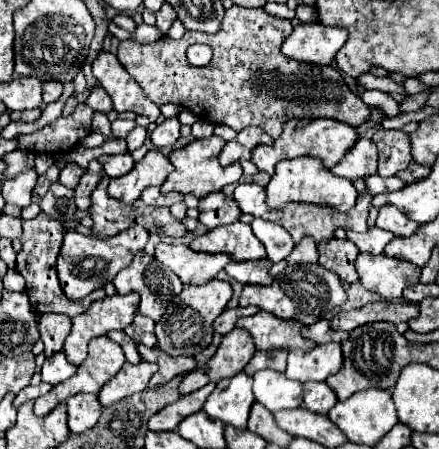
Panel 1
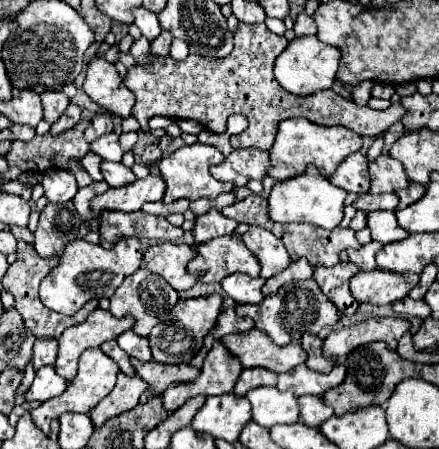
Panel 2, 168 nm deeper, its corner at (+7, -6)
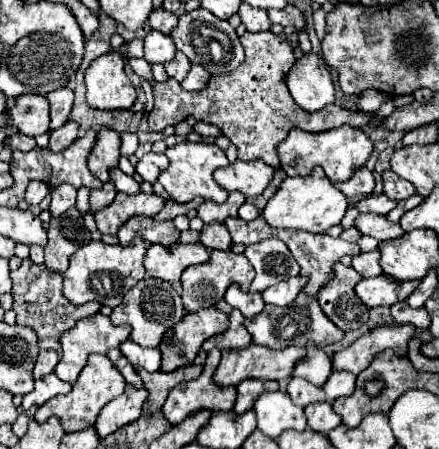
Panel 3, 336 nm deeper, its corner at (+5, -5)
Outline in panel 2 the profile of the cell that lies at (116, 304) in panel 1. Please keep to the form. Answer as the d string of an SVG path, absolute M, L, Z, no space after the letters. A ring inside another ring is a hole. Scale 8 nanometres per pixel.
M96 308L82 324L66 328L66 332L58 338L60 348L58 348L58 360L54 364L56 372L62 378L72 380L78 372L78 358L84 350L98 348L102 342L118 338L132 326L134 326L132 316L116 320L110 312Z

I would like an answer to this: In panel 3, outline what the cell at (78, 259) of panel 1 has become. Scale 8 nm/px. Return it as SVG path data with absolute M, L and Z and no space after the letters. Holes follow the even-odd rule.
M134 239L130 245L106 245L102 241L90 241L84 247L80 247L70 257L70 267L64 273L62 281L62 295L72 305L84 305L88 301L98 301L108 307L116 307L126 291L146 277L146 269L142 265L146 253L146 245L142 239Z

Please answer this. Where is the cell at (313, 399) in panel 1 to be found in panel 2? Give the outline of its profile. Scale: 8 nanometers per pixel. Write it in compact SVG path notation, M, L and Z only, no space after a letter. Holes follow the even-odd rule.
M302 396L298 398L300 402L300 420L306 426L312 428L320 428L322 422L326 422L334 412L332 408L328 408L320 396Z

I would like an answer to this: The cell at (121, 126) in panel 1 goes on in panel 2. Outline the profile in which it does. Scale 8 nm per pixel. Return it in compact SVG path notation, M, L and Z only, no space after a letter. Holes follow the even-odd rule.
M114 132L110 136L100 136L100 140L96 140L96 144L92 144L90 148L96 150L104 160L110 160L110 162L120 162L124 154L120 148L118 136Z

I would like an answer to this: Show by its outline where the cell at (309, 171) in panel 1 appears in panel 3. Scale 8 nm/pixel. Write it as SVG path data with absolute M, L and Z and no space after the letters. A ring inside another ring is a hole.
M316 167L306 177L286 177L280 185L280 189L272 195L272 199L266 203L262 217L268 221L270 227L286 227L286 229L302 229L312 233L324 233L330 227L338 225L346 213L348 197L338 191L330 179L324 175L322 167Z

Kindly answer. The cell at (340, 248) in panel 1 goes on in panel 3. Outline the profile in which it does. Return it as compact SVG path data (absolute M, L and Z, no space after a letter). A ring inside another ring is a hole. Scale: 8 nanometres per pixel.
M334 263L334 279L318 293L322 311L342 331L360 329L368 321L368 307L354 293L354 285L360 279L362 275L352 267Z

